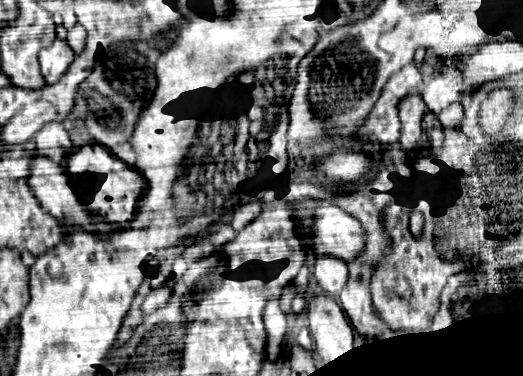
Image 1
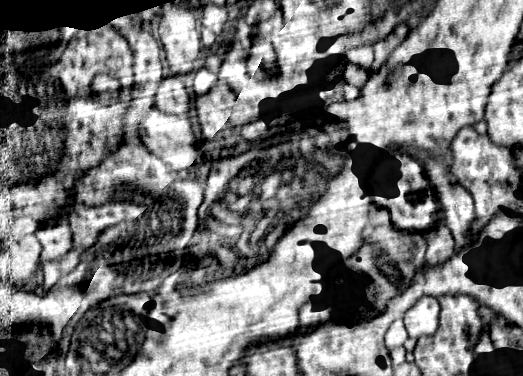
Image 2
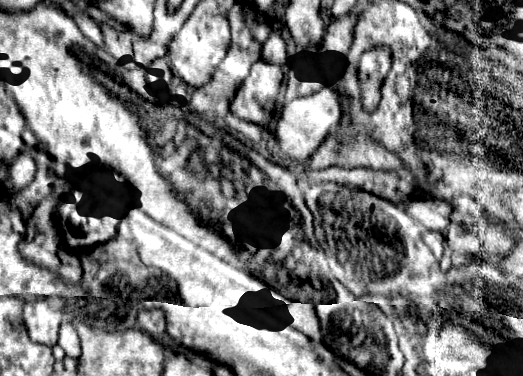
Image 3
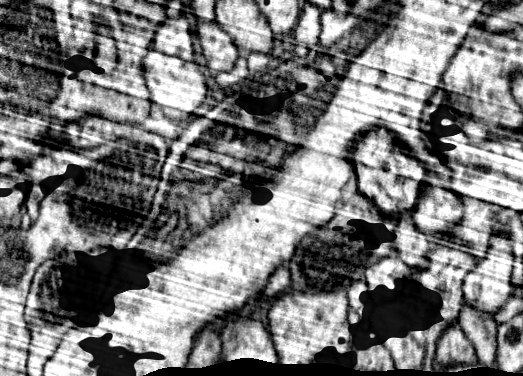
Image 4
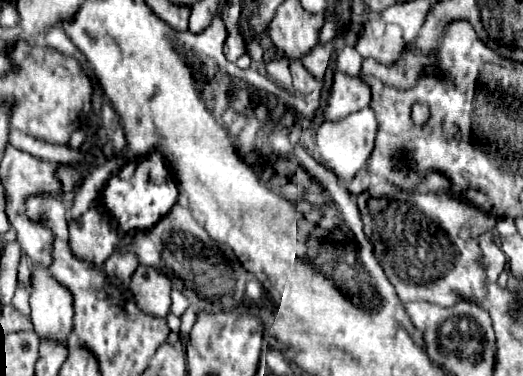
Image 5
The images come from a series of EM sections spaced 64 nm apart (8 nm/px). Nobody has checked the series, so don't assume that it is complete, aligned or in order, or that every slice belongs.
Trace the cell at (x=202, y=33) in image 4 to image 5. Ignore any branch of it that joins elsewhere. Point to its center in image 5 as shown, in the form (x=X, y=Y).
(x=318, y=59)

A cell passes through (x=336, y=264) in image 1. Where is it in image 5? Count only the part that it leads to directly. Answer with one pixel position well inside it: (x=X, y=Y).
(x=347, y=95)

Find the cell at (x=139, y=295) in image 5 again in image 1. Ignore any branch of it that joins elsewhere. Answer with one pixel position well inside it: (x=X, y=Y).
(x=54, y=59)

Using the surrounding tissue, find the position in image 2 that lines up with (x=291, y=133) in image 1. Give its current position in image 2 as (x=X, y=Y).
(x=200, y=201)

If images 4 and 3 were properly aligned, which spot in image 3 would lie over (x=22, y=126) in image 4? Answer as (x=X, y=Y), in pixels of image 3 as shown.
(x=449, y=172)

